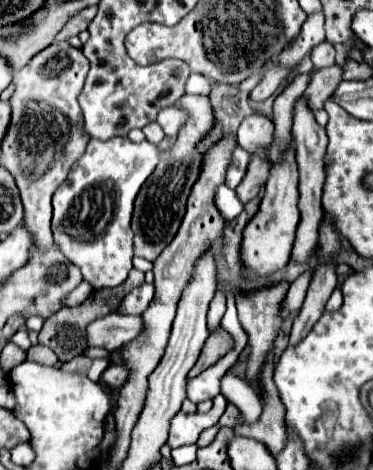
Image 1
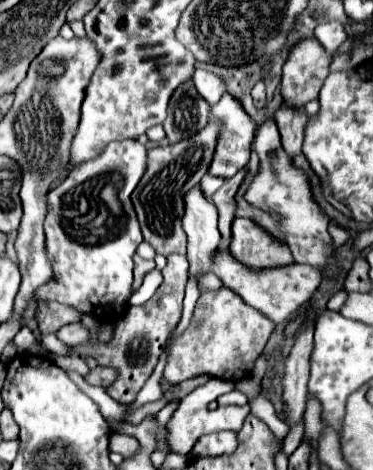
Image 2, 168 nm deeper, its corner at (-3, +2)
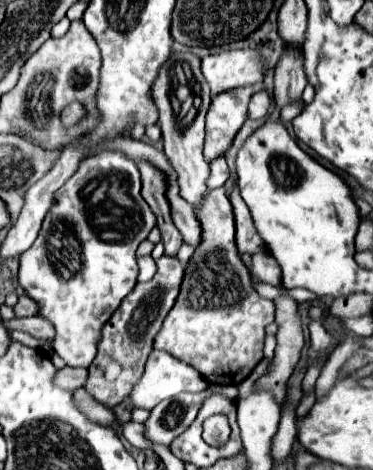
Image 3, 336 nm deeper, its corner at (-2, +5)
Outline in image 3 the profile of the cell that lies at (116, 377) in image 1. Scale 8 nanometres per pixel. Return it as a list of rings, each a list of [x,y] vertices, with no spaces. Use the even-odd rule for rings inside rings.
[[[64,367],[60,369],[56,375],[54,375],[54,385],[66,389],[66,391],[72,391],[72,389],[78,389],[86,383],[88,379],[88,371],[86,369],[78,369],[78,367]]]

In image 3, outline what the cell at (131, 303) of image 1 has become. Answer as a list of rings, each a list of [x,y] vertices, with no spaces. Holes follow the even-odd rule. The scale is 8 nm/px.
[[[150,255],[146,257],[138,257],[138,267],[140,267],[140,273],[138,273],[138,281],[150,281],[156,273],[156,263]]]

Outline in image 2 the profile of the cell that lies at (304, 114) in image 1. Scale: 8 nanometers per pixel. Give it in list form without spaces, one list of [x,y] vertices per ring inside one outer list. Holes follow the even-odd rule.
[[[315,38],[299,42],[283,66],[283,106],[305,110],[305,104],[319,98],[319,88],[329,74],[331,58]]]

